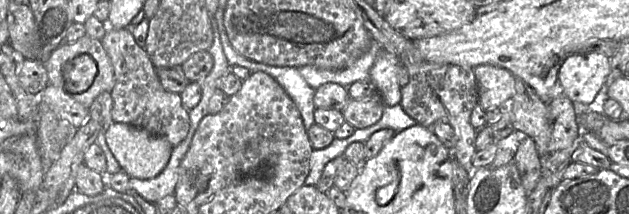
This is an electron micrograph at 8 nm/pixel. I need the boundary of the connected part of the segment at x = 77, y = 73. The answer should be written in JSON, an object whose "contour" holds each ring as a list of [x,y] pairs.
{"contour":[[[90,55],[77,56],[64,67],[66,90],[72,94],[85,92],[93,84],[97,72],[97,64]]]}

